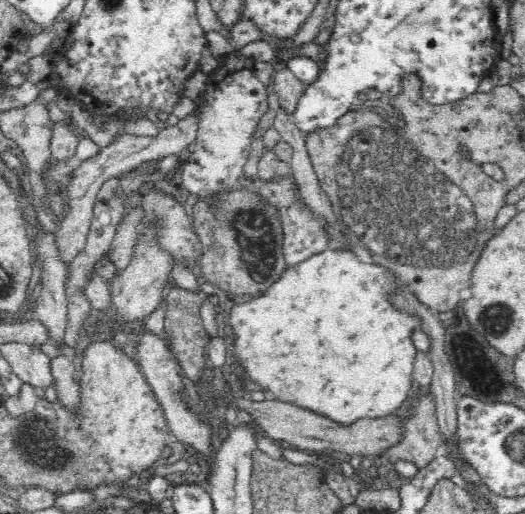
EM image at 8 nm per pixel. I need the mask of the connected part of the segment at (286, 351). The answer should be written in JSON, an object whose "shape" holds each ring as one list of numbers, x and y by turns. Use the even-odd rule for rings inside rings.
{"shape":[[325,248,324,250,313,252,307,259,289,266,283,273,282,277,271,284,269,289,262,296,253,298,251,301,238,302,232,307,228,317,229,324,233,331,231,339,231,353,239,365,243,369,243,373,247,373,250,380,262,387,263,391,269,397,275,397,287,403,293,403,297,406,311,408,319,414,327,415,333,420,341,424,351,423,353,420,359,419,361,416,384,416,391,411,397,411,405,403,407,395,411,389,416,388,413,379,414,363,418,350,414,347,414,335,416,331,421,330,423,318,407,312,403,308,399,308,391,297,397,297,397,293,403,293,403,289,408,290,409,283,400,280,395,272,380,263,365,263,357,257,357,253,352,248]]}

